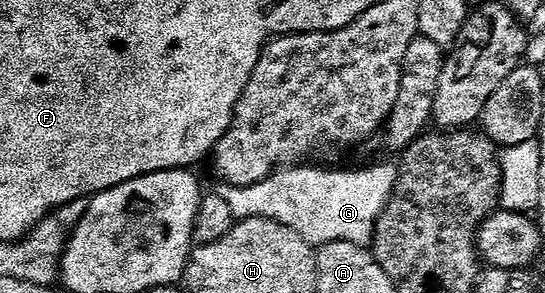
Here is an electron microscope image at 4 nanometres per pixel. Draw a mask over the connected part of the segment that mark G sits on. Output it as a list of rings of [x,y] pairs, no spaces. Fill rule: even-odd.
[[[394,163],[375,164],[356,172],[330,172],[327,168],[288,166],[280,168],[267,179],[253,186],[233,187],[222,183],[217,195],[229,203],[237,220],[250,217],[269,218],[289,226],[313,246],[329,242],[353,242],[364,246],[375,239],[375,227],[380,214],[395,193],[399,170]]]

